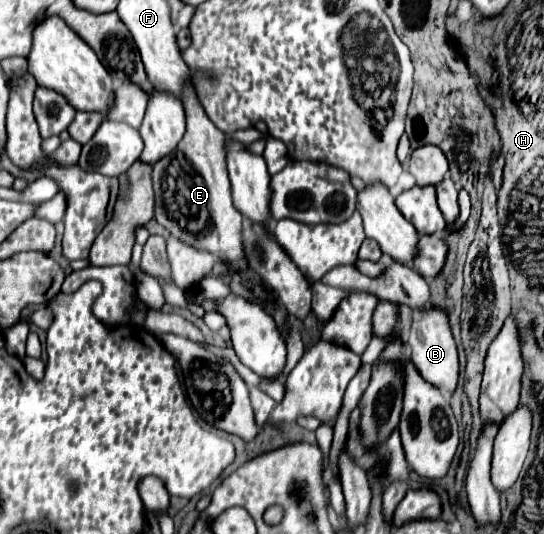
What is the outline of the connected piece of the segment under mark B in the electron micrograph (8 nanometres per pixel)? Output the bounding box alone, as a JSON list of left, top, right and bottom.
[408,306,460,398]

